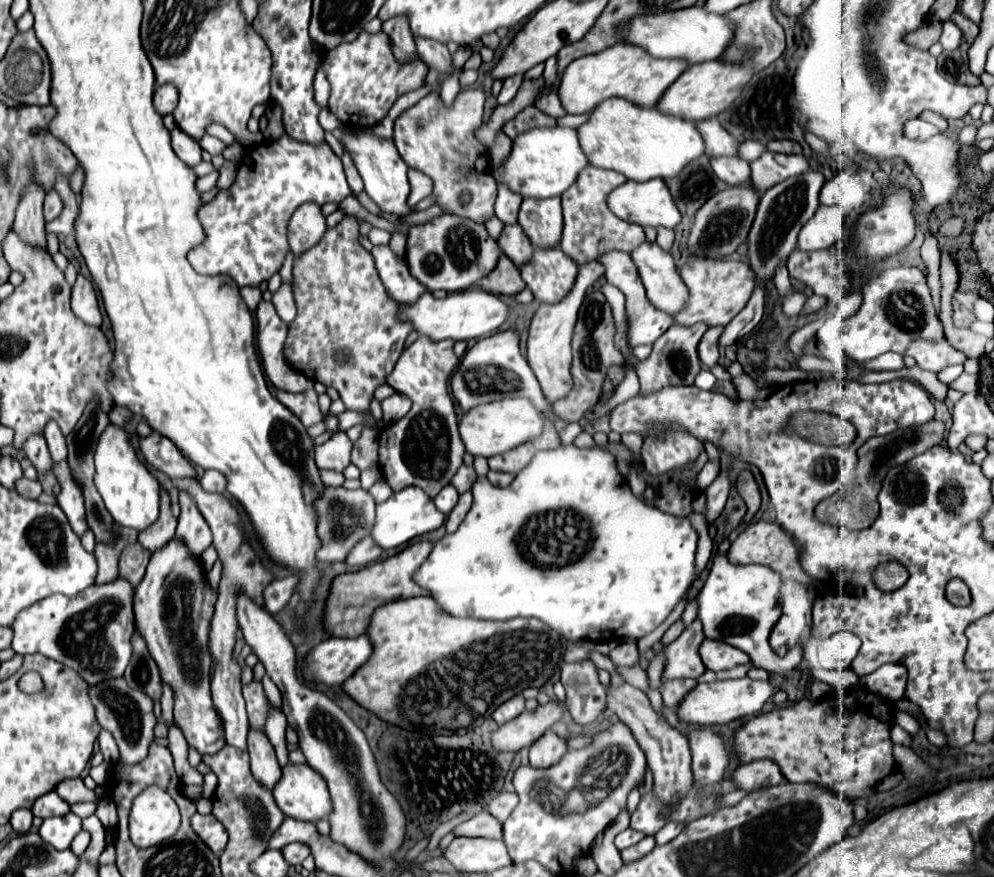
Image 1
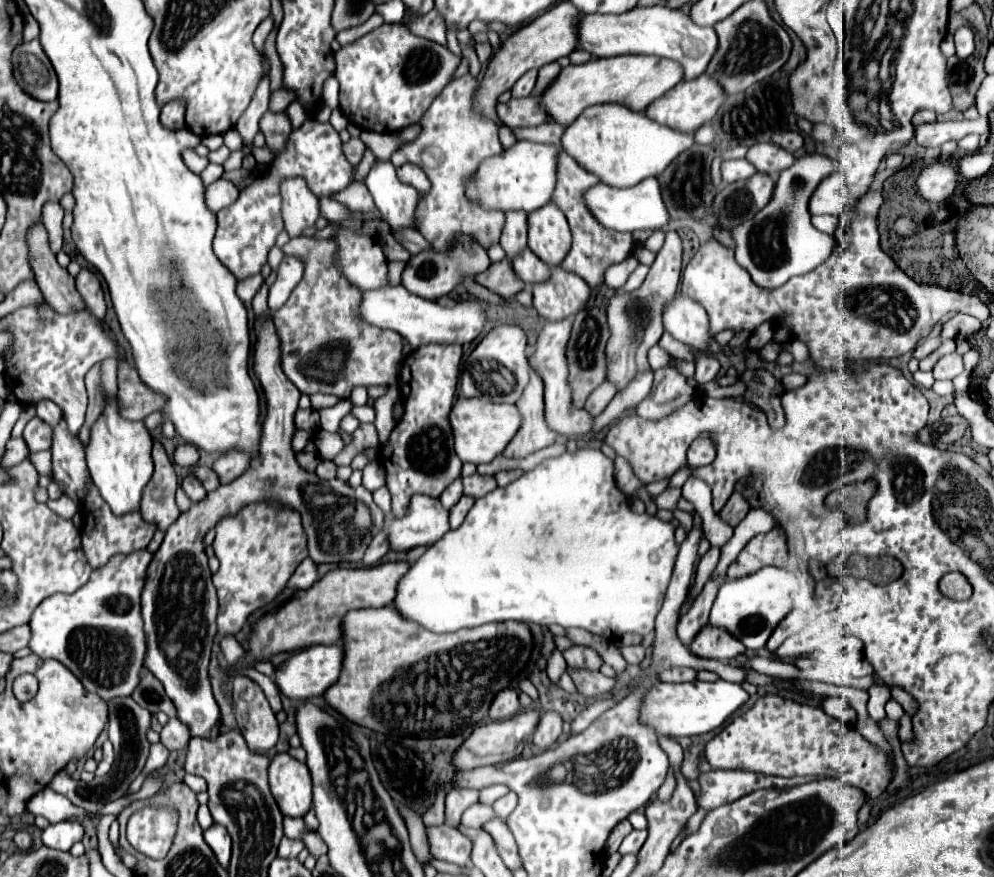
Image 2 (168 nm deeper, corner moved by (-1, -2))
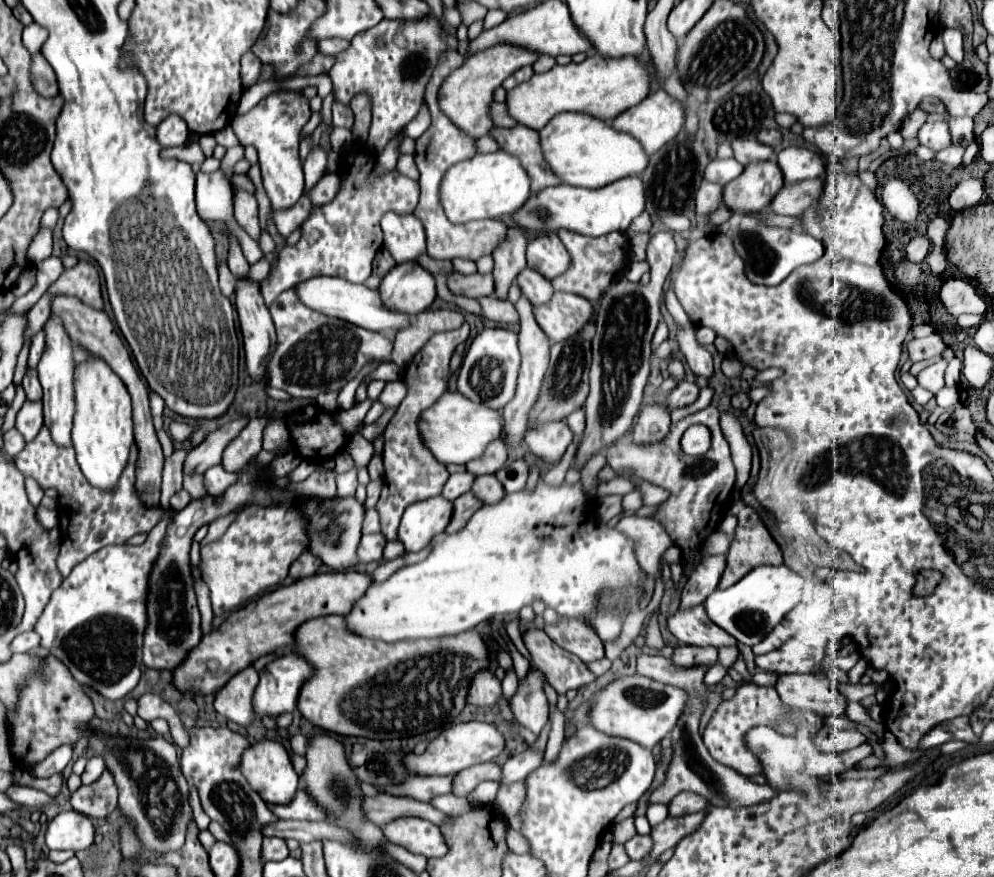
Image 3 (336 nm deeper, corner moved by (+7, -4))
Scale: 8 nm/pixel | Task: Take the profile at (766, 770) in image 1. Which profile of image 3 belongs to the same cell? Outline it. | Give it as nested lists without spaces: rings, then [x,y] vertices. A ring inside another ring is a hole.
[[[680,792],[668,804],[672,816],[684,816],[684,814],[692,814],[692,812],[702,812],[702,810],[708,810],[708,806],[710,806],[708,798],[704,798],[704,796],[696,794],[696,792]]]

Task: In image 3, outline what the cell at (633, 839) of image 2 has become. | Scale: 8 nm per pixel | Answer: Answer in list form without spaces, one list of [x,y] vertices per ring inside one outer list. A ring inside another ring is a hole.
[[[636,834],[636,836],[632,836],[632,838],[624,844],[624,848],[626,848],[626,854],[630,856],[630,860],[640,860],[640,858],[644,858],[646,852],[650,850],[650,844],[652,844],[650,836],[640,836],[640,834]]]

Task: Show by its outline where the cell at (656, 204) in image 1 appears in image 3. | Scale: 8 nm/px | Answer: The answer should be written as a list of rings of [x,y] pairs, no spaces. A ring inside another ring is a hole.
[[[638,176],[616,180],[606,188],[590,190],[578,188],[570,184],[560,184],[558,188],[544,188],[538,194],[530,196],[530,204],[522,208],[522,212],[514,214],[514,220],[522,228],[530,228],[536,232],[558,232],[560,228],[584,234],[584,236],[604,236],[610,232],[628,230],[630,222],[646,210],[644,200],[644,184]]]

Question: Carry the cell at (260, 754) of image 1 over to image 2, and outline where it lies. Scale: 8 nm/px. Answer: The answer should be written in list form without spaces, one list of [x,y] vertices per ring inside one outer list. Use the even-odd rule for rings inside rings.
[[[236,676],[232,686],[234,716],[248,746],[256,752],[272,748],[278,740],[278,720],[262,692],[248,676]]]

